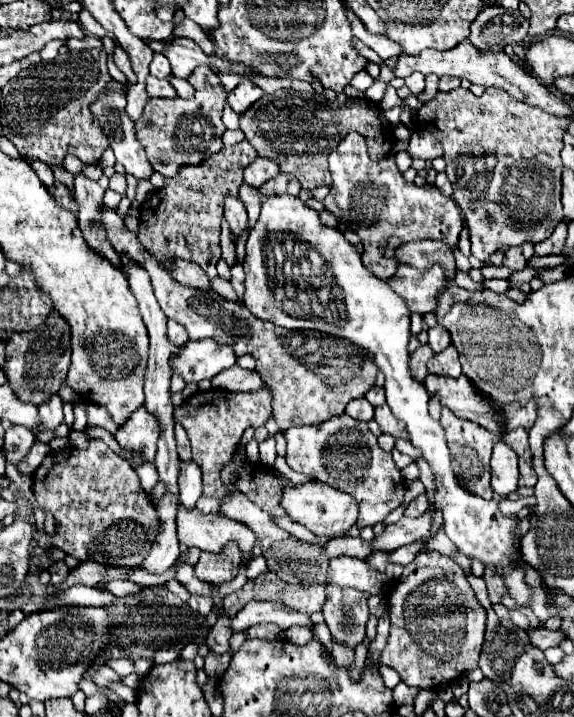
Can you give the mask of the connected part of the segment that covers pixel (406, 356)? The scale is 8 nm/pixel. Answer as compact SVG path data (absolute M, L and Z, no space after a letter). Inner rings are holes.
M268 194L262 200L262 212L256 226L250 230L246 240L246 258L244 258L244 274L246 274L246 292L244 306L258 318L268 320L272 324L290 328L290 330L306 330L310 328L310 318L294 318L282 312L276 306L272 296L272 288L268 288L268 278L264 276L264 236L268 232L292 232L300 242L312 244L320 256L332 264L332 274L336 284L344 290L346 304L346 324L336 326L332 332L338 338L344 338L352 344L362 346L374 366L386 376L386 404L392 414L406 424L408 440L416 450L422 452L422 458L430 464L434 474L434 506L444 516L444 532L456 544L456 548L470 560L480 560L486 566L496 566L496 574L504 580L508 594L516 602L518 608L530 608L532 590L526 584L526 568L520 564L520 538L514 536L516 526L520 524L518 516L504 516L498 508L498 502L484 500L468 490L456 480L450 464L450 450L446 442L444 428L438 420L432 420L428 412L430 394L422 382L418 382L410 372L410 352L408 340L410 332L410 310L402 296L398 296L386 278L374 276L364 264L358 248L350 244L342 230L324 226L318 218L318 212L308 208L298 196L292 194Z

